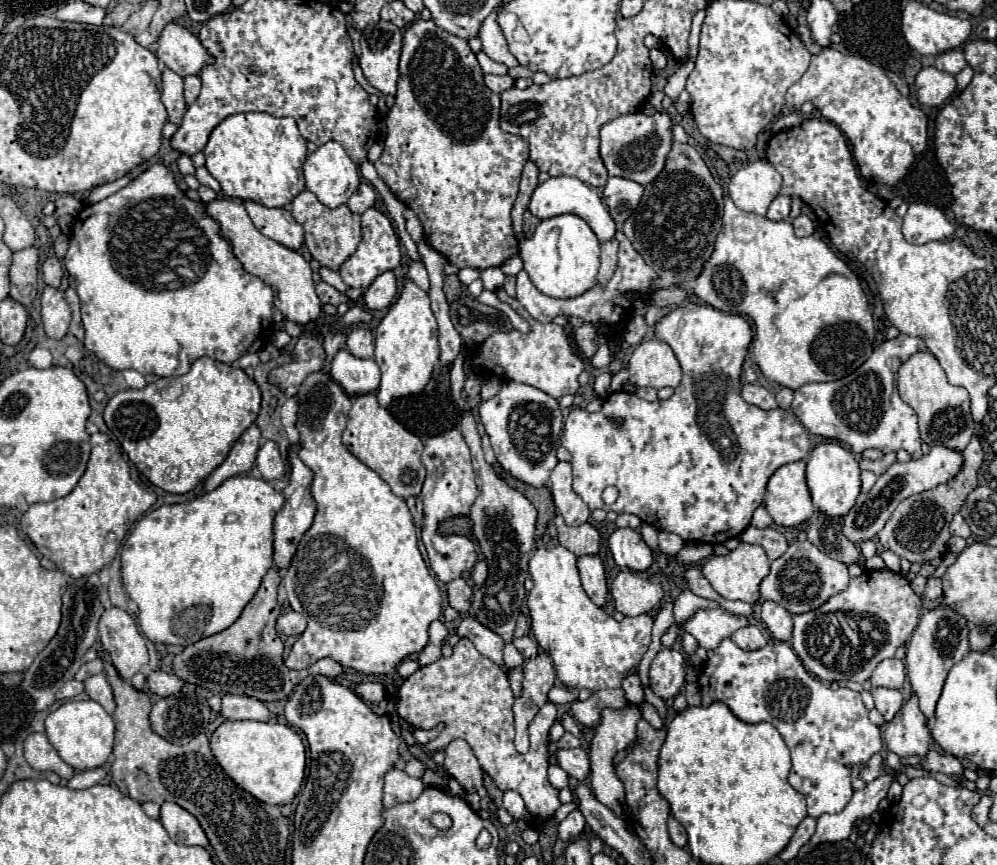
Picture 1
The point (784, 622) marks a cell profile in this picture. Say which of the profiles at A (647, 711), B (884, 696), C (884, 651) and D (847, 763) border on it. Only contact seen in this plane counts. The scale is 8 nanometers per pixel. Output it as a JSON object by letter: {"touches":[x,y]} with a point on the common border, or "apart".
{"A":"apart","B":"apart","C":{"touches":[793,628]},"D":{"touches":[783,641]}}

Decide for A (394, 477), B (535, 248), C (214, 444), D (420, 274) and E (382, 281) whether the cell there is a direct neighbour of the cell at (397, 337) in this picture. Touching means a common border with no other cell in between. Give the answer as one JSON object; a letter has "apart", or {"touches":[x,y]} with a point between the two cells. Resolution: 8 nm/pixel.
{"A":{"touches":[379,402]},"B":"apart","C":"apart","D":{"touches":[418,285]},"E":{"touches":[395,299]}}

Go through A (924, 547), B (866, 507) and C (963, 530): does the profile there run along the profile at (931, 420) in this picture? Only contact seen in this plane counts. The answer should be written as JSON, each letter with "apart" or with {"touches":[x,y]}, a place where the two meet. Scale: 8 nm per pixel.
{"A":{"touches":[968,442]},"B":{"touches":[947,447]},"C":"apart"}

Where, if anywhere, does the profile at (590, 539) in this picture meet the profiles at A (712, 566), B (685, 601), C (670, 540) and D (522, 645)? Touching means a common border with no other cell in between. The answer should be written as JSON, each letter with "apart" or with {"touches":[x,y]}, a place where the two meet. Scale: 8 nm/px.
{"A":"apart","B":"apart","C":"apart","D":"apart"}

